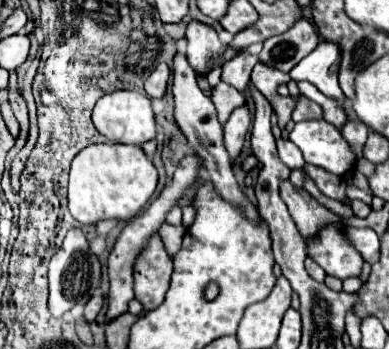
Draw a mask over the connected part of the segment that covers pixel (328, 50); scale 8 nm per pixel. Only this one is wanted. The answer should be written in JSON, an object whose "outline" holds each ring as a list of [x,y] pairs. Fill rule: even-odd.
{"outline":[[[321,40],[319,46],[311,54],[307,54],[289,74],[293,80],[307,80],[315,84],[323,94],[335,100],[345,100],[345,94],[341,92],[337,82],[339,64],[341,64],[339,44]]]}

